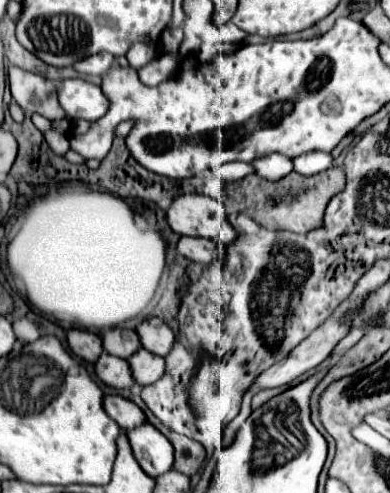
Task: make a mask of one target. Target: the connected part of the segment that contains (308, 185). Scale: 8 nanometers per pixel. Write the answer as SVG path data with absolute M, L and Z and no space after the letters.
M330 167L322 173L304 177L298 173L288 173L280 181L266 181L260 177L248 177L240 189L242 201L240 209L250 215L256 223L260 223L266 229L278 231L292 231L292 233L306 233L310 229L316 229L322 225L322 215L328 205L328 199L344 189L344 171L342 167Z

